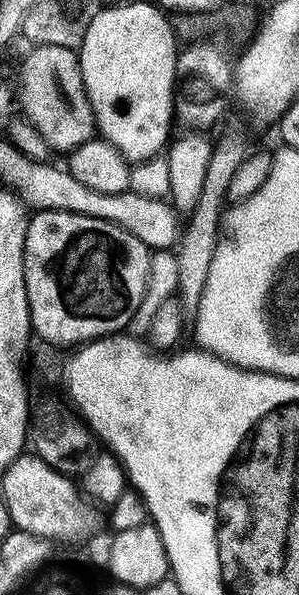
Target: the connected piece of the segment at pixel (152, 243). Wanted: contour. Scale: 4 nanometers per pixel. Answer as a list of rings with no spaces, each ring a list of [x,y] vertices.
[[[28,161],[29,198],[27,197],[27,204],[30,209],[79,213],[82,216],[111,221],[115,225],[129,230],[134,237],[141,239],[152,250],[169,250],[176,245],[181,230],[181,220],[177,211],[168,201],[155,196],[137,195],[130,190],[121,194],[101,194],[99,191],[90,190],[89,187],[82,185],[64,167],[53,165],[54,163],[51,162]]]

